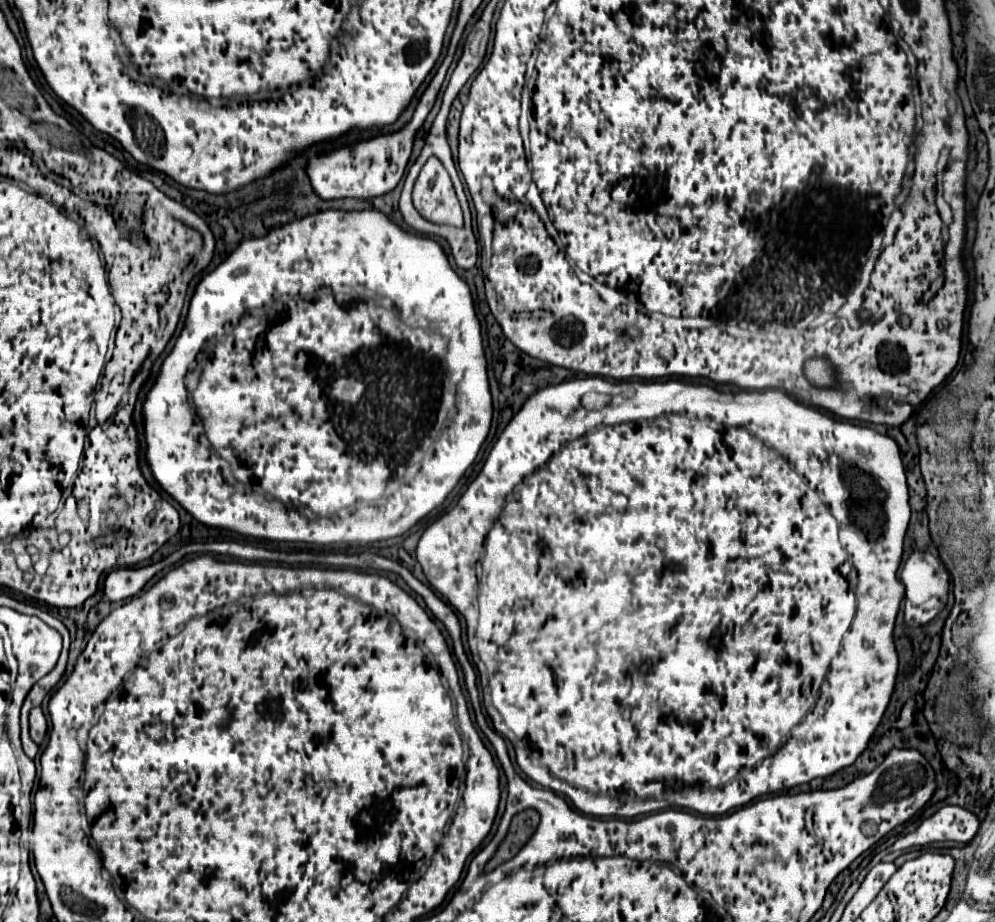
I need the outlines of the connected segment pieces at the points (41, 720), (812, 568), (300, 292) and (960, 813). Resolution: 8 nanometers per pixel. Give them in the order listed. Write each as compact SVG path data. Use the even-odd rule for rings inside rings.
M35 708L31 710L31 716L29 716L29 726L31 726L31 738L41 744L45 734L47 734L47 722L45 722L45 716L41 712L41 708Z
M583 378L583 380L569 380L557 386L547 386L539 392L535 392L523 406L521 410L511 418L511 422L505 426L501 432L499 440L489 452L489 458L477 478L469 484L457 506L443 516L439 516L427 530L423 532L419 544L417 544L417 562L423 568L423 574L427 576L429 584L443 596L447 602L457 608L463 618L467 620L467 636L469 642L475 642L477 648L477 638L475 638L475 628L477 620L485 618L487 622L481 624L479 628L479 650L477 654L485 662L489 670L489 686L491 686L491 698L495 706L495 728L507 736L517 754L517 764L521 770L535 780L537 784L567 796L575 808L589 816L623 816L623 818L633 818L657 810L667 810L667 808L689 808L699 814L711 814L719 816L725 814L733 808L745 806L757 796L779 792L783 788L793 788L797 784L811 782L813 778L825 778L831 776L833 772L851 766L857 756L865 750L871 734L881 722L881 716L889 704L893 686L895 686L895 676L897 676L897 650L893 644L893 624L903 600L903 584L897 580L897 570L903 558L903 540L907 532L907 524L911 518L911 508L909 508L909 490L907 490L907 478L905 478L905 468L899 456L899 446L893 438L881 436L879 432L859 426L853 422L843 422L839 418L833 418L829 414L823 414L815 407L797 402L789 394L781 390L763 390L763 392L737 392L737 394L725 394L725 392L715 392L709 386L703 384L691 384L683 380L665 380L665 382L640 382L631 380L614 381L608 378ZM589 392L601 392L609 394L607 406L601 410L587 410L581 402L581 398ZM483 556L483 574L481 580L477 580L477 562ZM839 654L839 664L833 664L833 660Z
M327 210L327 212L305 216L301 220L293 220L291 224L271 230L263 238L241 242L241 246L225 262L221 262L213 272L209 272L197 284L195 294L189 304L189 314L187 314L183 332L177 338L173 352L165 358L155 386L147 394L143 416L145 416L147 462L151 464L155 480L161 484L161 488L167 494L171 494L199 522L207 526L215 526L215 528L227 528L243 536L267 538L267 540L277 540L277 542L367 547L374 542L401 536L417 520L421 520L425 514L429 514L447 498L447 490L451 492L453 486L459 482L459 478L465 474L465 470L475 462L477 452L483 440L487 438L487 432L491 426L491 410L493 408L491 408L491 394L489 394L489 382L487 382L487 362L485 362L485 352L481 344L481 328L475 316L471 290L465 284L465 280L453 274L453 268L449 266L449 260L443 248L431 238L423 238L423 236L401 230L385 214L375 212L375 210L363 210L363 212ZM361 292L373 292L379 298L393 300L395 310L399 312L399 318L403 318L407 326L397 318L395 310L385 310L385 308L375 306L371 300L365 302L357 298L357 294ZM425 330L439 330L439 334L447 334L447 340L435 334L427 334ZM205 348L207 352L205 352L205 366L201 374L201 382L193 394L193 402L189 402L189 394L185 386L187 368L197 362L197 358L203 354L199 350L205 350ZM226 460L233 464L233 474L239 484L232 486L223 479L222 467L223 469L230 468ZM353 464L361 464L357 466L361 468L359 478L355 478Z
M945 806L937 810L931 818L923 820L915 832L899 838L891 846L891 850L923 846L939 840L953 840L953 842L967 844L975 838L977 832L979 832L979 818L973 812L961 806Z

